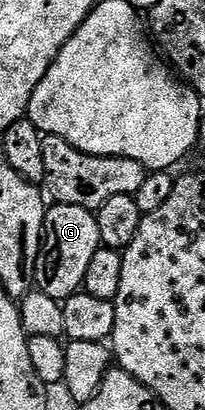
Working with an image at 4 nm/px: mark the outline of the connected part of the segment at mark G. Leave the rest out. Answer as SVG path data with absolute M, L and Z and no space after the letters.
M55 203L48 206L47 216L43 218L43 242L39 244L34 286L60 301L80 294L85 272L100 246L95 212L87 211L81 205Z

